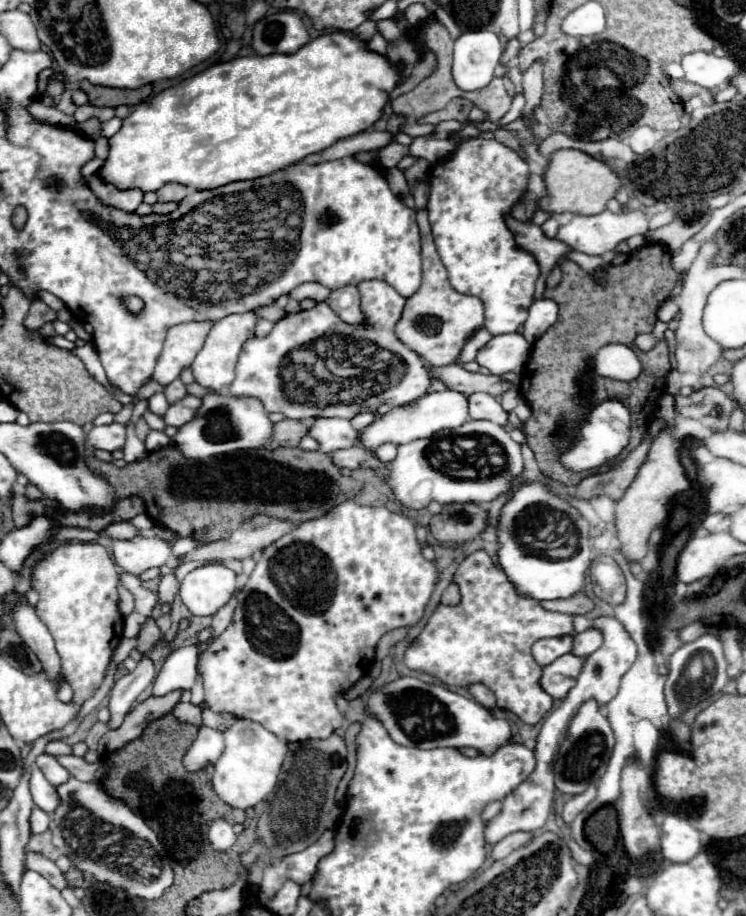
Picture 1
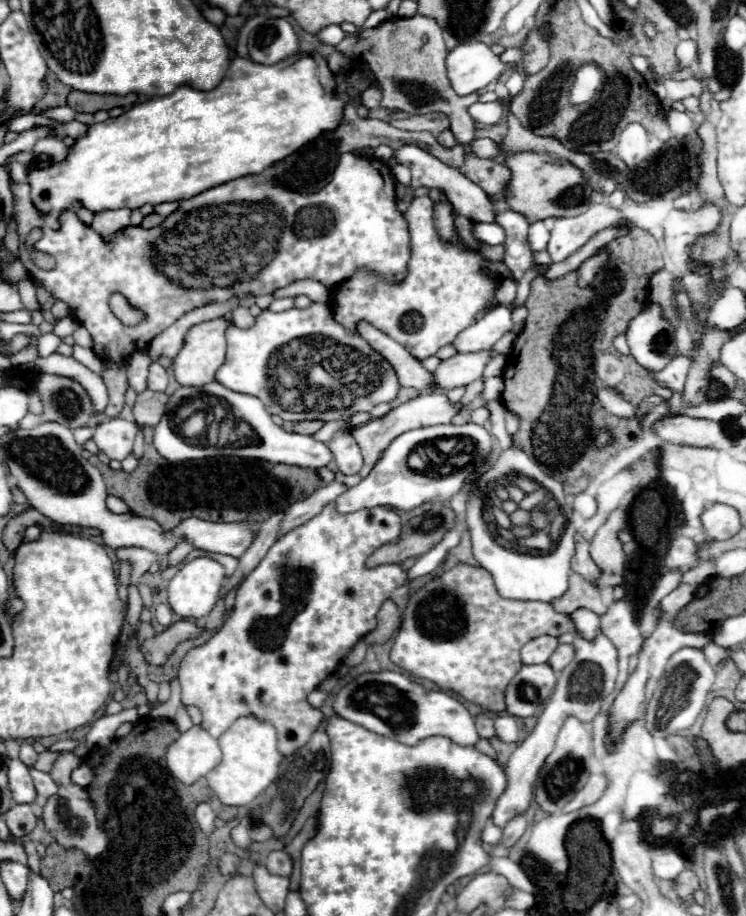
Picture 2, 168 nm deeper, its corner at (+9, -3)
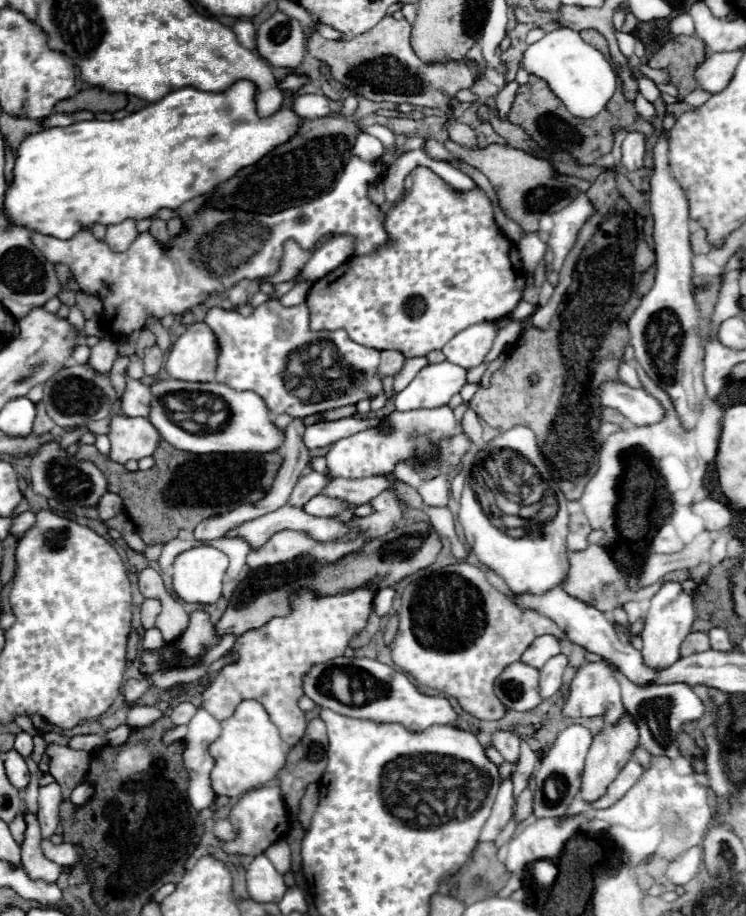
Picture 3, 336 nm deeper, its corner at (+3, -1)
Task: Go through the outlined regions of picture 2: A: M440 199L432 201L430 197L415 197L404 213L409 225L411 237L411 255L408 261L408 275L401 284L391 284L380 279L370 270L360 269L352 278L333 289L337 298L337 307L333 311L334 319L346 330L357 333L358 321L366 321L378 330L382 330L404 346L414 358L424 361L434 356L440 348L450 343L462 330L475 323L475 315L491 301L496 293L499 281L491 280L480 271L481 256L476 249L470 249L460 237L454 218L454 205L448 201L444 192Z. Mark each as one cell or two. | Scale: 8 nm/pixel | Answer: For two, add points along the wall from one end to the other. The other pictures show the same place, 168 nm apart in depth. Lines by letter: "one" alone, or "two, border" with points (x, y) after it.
A: two, border (434, 202), (432, 206), (432, 225), (437, 235), (447, 244), (469, 250)

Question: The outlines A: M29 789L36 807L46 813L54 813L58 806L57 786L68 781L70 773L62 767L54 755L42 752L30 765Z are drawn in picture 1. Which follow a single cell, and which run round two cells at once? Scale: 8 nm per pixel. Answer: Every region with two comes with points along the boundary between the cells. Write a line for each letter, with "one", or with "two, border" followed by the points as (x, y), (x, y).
A: two, border (33, 764), (44, 776), (56, 787)

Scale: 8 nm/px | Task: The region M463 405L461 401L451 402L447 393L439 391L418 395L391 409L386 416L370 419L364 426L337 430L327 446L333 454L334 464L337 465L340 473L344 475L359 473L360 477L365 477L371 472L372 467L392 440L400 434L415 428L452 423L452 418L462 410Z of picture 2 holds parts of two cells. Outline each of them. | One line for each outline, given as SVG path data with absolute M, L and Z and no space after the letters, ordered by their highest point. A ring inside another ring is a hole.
M435 391L434 393L418 395L391 409L386 416L370 419L364 426L348 428L349 433L352 433L353 438L356 439L363 457L363 467L359 471L360 477L365 477L371 472L384 450L400 434L415 428L452 423L452 418L462 410L463 405L464 403L461 401L451 402L447 393Z
M348 429L337 430L327 446L333 454L334 464L337 465L340 473L352 475L362 469L363 457L360 447Z

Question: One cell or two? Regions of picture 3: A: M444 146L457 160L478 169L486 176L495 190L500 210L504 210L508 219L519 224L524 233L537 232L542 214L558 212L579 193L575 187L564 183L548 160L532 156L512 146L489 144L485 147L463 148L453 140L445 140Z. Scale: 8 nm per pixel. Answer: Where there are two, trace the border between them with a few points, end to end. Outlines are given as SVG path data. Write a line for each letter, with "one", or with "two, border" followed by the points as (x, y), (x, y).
A: one

